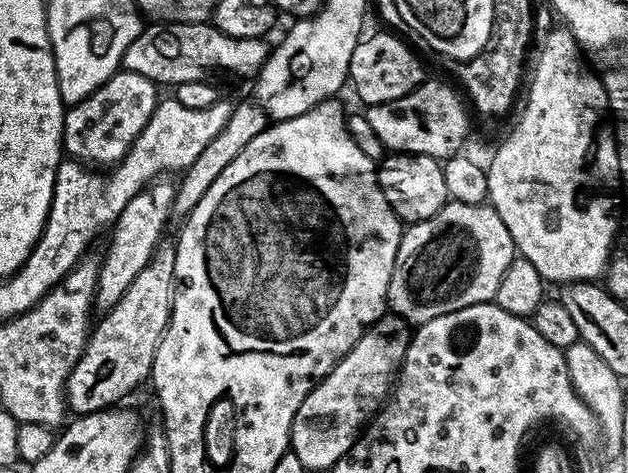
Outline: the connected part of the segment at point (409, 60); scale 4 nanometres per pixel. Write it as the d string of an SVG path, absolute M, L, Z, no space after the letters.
M391 34L364 37L353 48L353 60L349 60L349 82L352 87L355 85L355 94L364 107L397 100L415 89L424 78L423 66L415 59L414 52Z

